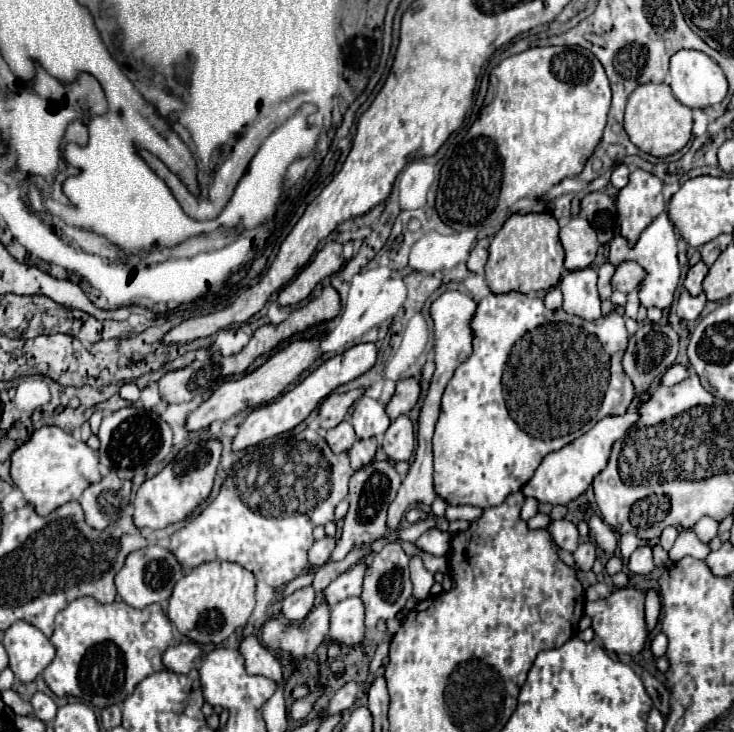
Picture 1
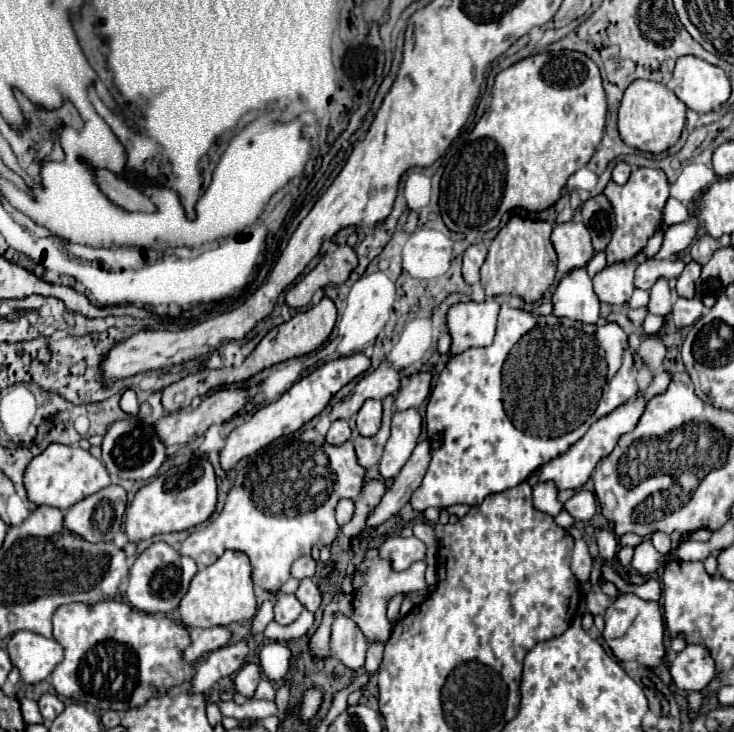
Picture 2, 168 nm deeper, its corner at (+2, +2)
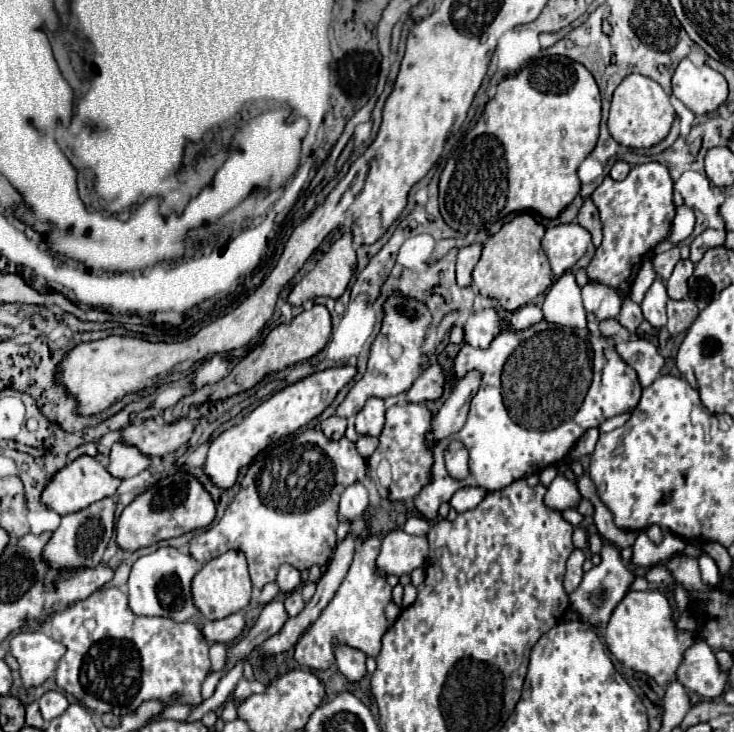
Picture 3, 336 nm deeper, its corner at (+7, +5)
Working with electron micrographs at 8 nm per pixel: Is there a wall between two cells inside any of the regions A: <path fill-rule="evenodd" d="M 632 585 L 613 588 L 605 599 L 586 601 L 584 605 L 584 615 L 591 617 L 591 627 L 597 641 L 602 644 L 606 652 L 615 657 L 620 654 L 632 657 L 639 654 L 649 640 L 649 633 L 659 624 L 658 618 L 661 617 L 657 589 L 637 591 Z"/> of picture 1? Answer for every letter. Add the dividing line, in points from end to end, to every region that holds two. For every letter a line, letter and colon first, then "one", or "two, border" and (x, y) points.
A: two, border (646, 591), (644, 594), (643, 616), (649, 632)

